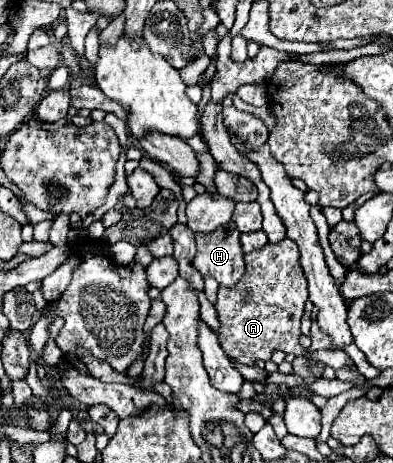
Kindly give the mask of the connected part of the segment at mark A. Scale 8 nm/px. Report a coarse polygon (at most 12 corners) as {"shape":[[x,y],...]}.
{"shape":[[289,237],[219,287],[223,351],[245,365],[299,343],[305,271]]}

